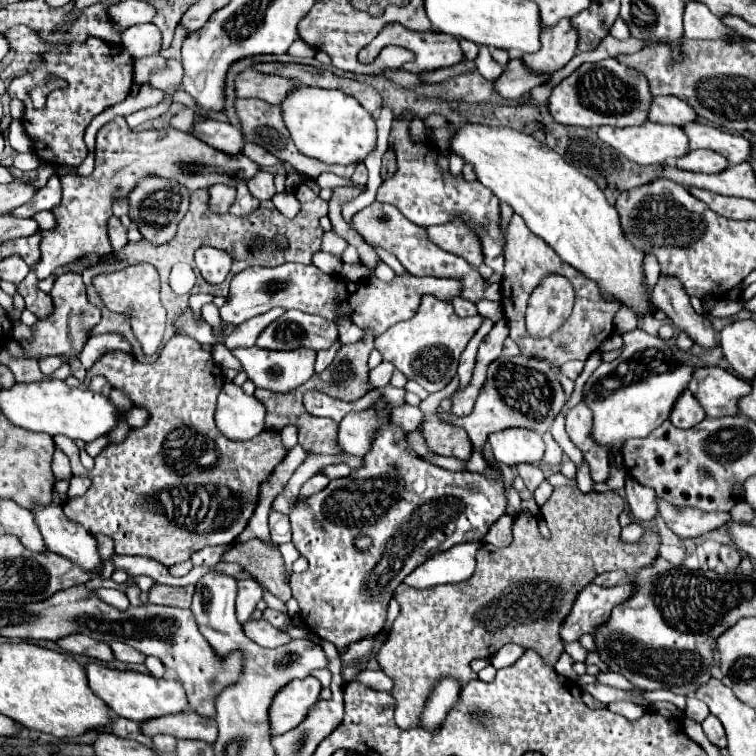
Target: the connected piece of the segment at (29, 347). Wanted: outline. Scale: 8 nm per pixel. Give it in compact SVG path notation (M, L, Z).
M69 273L69 275L59 275L53 283L53 289L49 291L53 299L53 313L45 319L39 319L31 329L33 329L33 341L17 341L21 349L25 349L25 357L47 357L47 355L57 355L57 357L67 357L67 363L71 367L71 373L75 379L81 383L85 381L85 367L79 361L79 353L85 347L85 341L89 339L89 329L93 329L99 319L101 319L101 309L87 299L85 283L81 275Z

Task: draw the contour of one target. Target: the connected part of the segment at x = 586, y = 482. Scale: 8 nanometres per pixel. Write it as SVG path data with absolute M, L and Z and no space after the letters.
M583 461L581 467L577 469L577 485L579 485L579 489L581 489L583 493L589 493L591 487L593 487L593 479L591 479L591 475L589 475L589 465L587 465L585 461Z

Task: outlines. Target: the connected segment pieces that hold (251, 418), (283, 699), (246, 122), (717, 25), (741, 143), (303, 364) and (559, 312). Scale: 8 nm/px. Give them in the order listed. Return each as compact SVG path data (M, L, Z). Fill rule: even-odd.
M229 381L217 399L215 421L227 439L247 441L265 429L265 413L267 409L261 401Z
M305 677L301 681L291 681L273 699L269 709L271 733L281 735L295 729L309 713L309 709L319 701L321 683L315 677Z
M237 99L235 101L235 109L237 109L237 115L241 119L241 127L243 127L243 135L245 135L245 141L255 141L257 145L261 145L263 149L267 149L269 153L273 153L279 161L283 163L291 163L299 173L303 173L305 177L309 179L317 179L321 173L329 171L329 173L335 173L339 177L351 177L353 171L355 171L355 165L349 165L349 167L341 167L341 165L327 165L327 163L321 163L317 159L311 159L303 153L297 151L297 147L293 145L293 139L289 137L289 131L285 129L285 121L281 119L281 107L277 105L271 105L271 103L265 103L261 99Z
M687 1L683 23L685 23L685 39L723 39L737 43L745 41L741 33L725 25L707 9L707 5L697 1Z
M689 123L683 127L683 131L689 135L691 149L711 149L721 153L731 165L743 163L751 157L753 143L747 141L741 135L725 133L721 129L715 129L711 125L703 123Z
M241 347L231 351L241 363L249 379L261 387L261 389L271 389L275 393L289 393L297 385L305 383L313 373L315 373L315 353L313 349L293 349L293 351L267 351L259 347Z
M547 275L533 291L527 307L527 331L533 337L547 337L571 315L575 293L561 275Z

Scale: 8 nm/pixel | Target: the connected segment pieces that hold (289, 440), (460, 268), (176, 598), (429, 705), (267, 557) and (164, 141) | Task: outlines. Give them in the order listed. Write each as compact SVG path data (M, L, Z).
M295 425L283 427L283 429L281 429L281 437L283 437L283 445L285 445L285 447L297 445L297 427L295 427Z
M371 203L369 207L365 207L363 211L359 211L353 217L353 229L357 229L357 233L361 233L361 237L371 243L371 245L379 245L383 249L387 249L389 253L393 253L399 263L417 277L449 277L449 279L457 279L463 285L463 299L469 301L477 301L481 297L491 299L491 301L499 301L501 299L501 287L499 283L493 285L485 285L483 277L479 275L479 271L475 267L471 267L469 263L465 263L465 259L455 257L453 253L445 253L443 249L439 249L437 245L433 245L425 233L423 227L413 225L407 217L401 215L401 211L397 211L393 205L385 205L385 203Z
M155 583L151 587L151 591L149 591L149 603L189 609L193 591L195 591L193 585L187 585L187 587L167 587L167 585L157 585Z
M441 677L437 685L431 689L429 701L425 701L421 717L423 727L435 731L457 703L457 695L459 695L459 681L455 677Z
M251 539L247 543L233 545L231 551L225 553L225 561L241 565L243 571L251 573L263 589L283 603L287 601L287 587L283 587L283 559L275 547L269 547L259 539Z
M115 117L113 121L105 123L97 133L95 171L89 177L61 175L63 201L57 209L53 209L57 227L53 231L43 231L41 261L33 265L33 273L39 279L47 279L57 267L67 265L87 253L113 253L113 247L107 237L107 221L113 215L113 199L129 195L135 189L135 185L147 175L175 179L189 191L209 189L217 183L233 185L237 189L237 199L229 207L229 213L249 215L259 207L259 199L255 199L247 189L247 181L257 171L259 167L245 155L221 153L209 147L207 143L199 141L191 133L183 133L173 127L163 131L133 131L125 123L125 117Z

